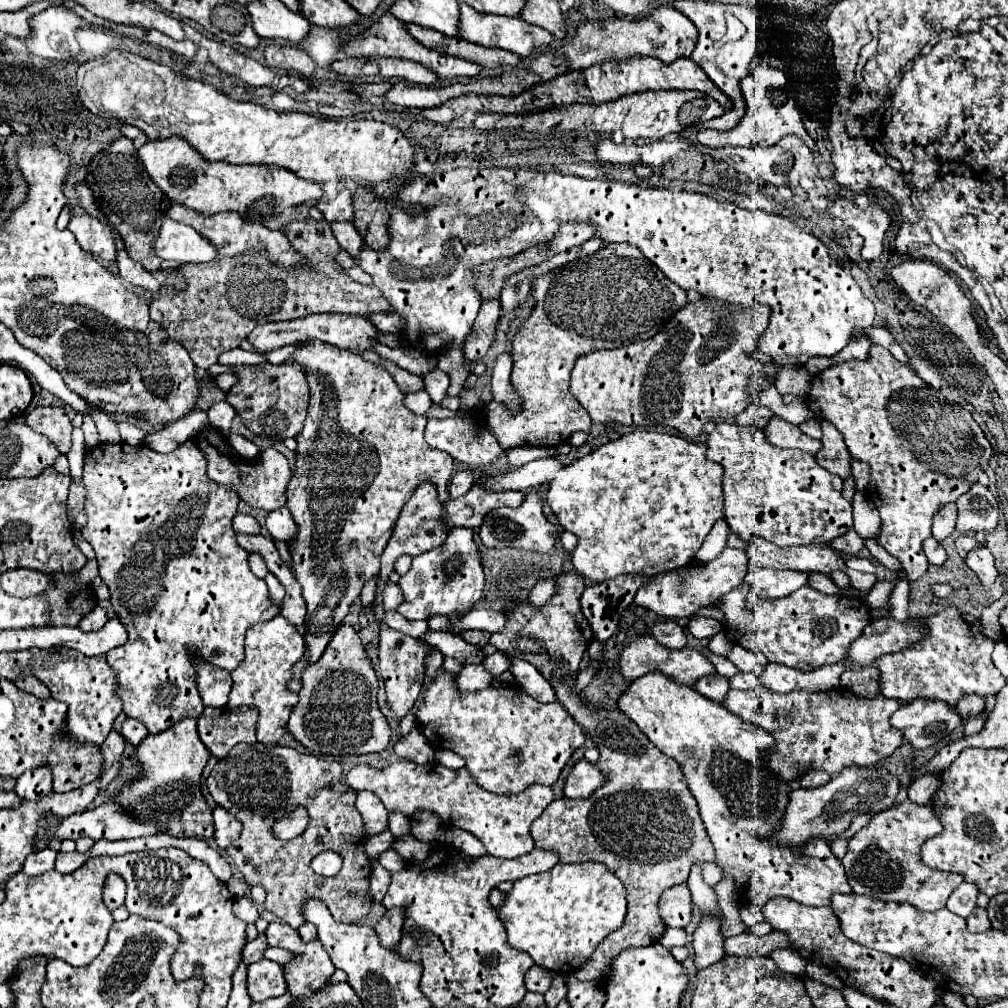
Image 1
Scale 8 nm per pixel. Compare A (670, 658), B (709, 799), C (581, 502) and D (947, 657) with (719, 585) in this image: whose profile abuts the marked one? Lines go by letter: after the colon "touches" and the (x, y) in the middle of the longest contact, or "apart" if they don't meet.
A: apart
B: apart
C: touches (671, 570)
D: apart

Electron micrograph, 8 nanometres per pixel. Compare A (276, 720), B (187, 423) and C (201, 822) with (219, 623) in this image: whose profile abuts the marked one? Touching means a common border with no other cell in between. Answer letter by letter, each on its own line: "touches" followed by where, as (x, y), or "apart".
A: touches (244, 638)
B: touches (168, 452)
C: touches (173, 725)

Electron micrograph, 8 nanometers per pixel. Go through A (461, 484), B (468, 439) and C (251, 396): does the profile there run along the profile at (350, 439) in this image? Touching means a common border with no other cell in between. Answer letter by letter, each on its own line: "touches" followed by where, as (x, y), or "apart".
A: touches (449, 481)
B: touches (432, 446)
C: touches (308, 398)

